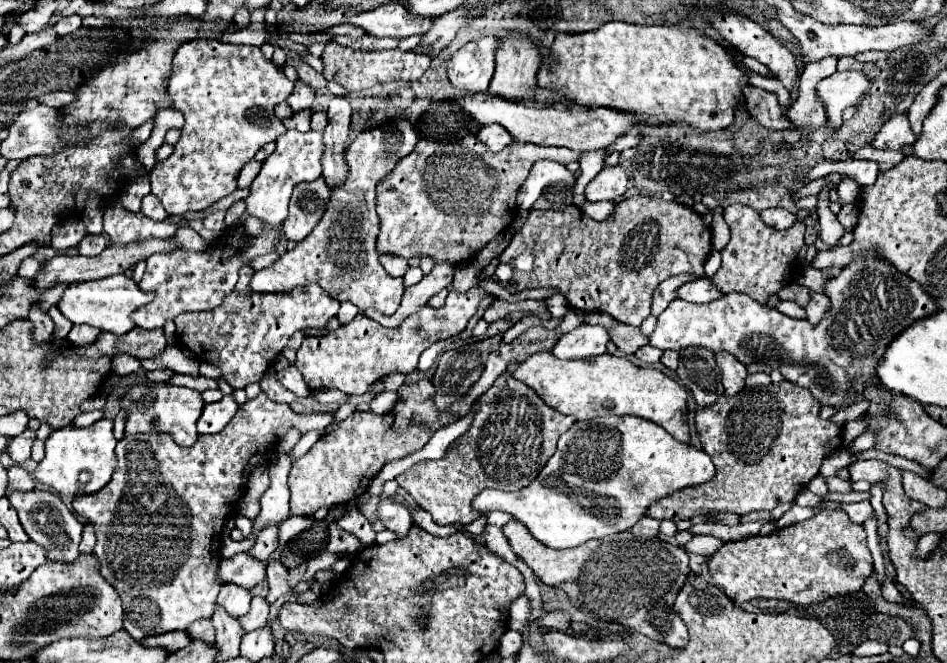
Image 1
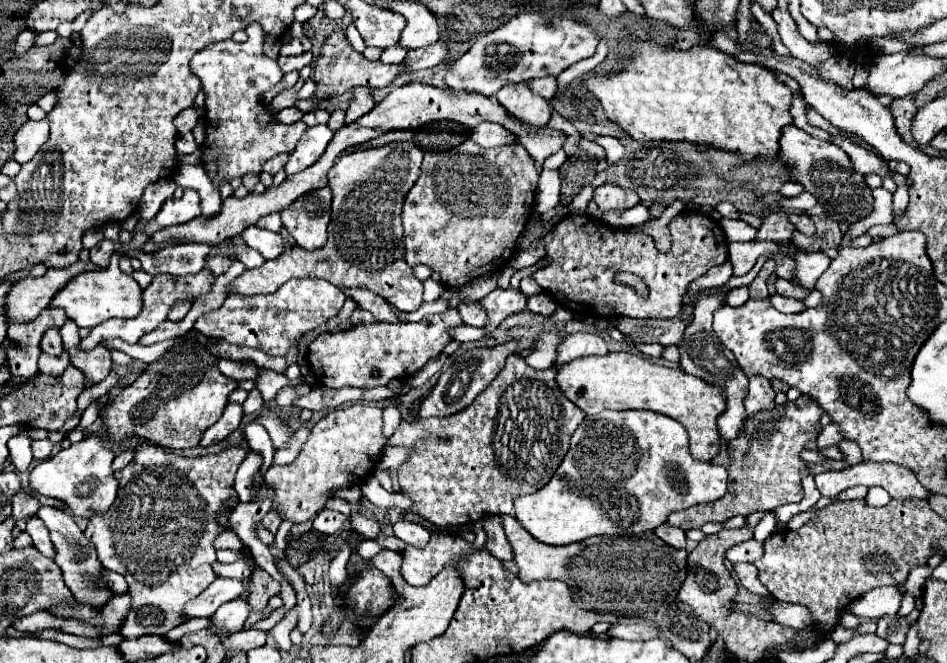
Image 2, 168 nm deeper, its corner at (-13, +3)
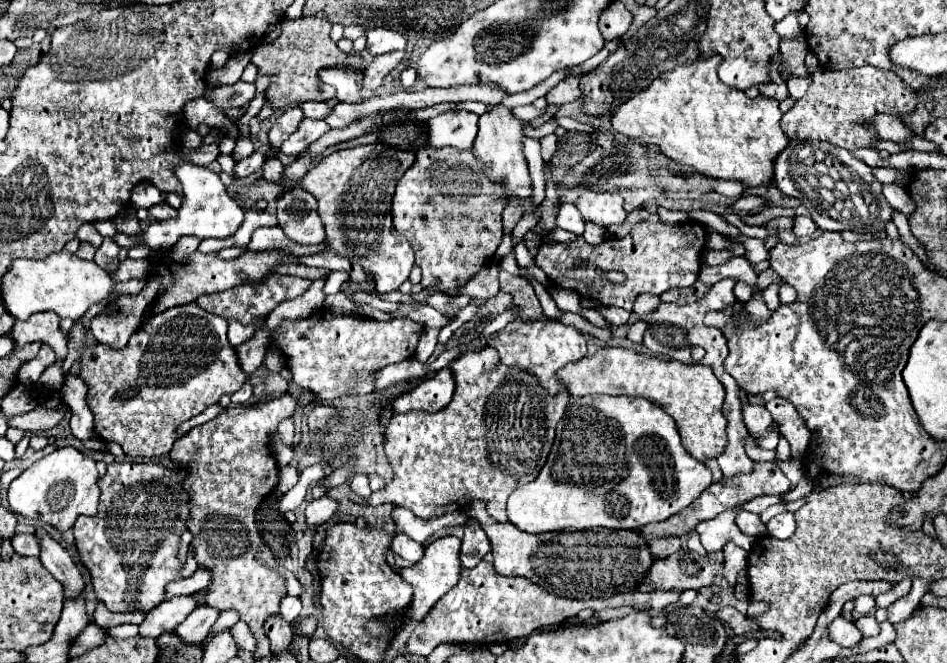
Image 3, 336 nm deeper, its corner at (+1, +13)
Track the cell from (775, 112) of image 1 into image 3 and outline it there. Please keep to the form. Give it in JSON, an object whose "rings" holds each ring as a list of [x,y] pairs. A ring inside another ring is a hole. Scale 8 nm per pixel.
{"rings":[[[791,141],[777,165],[773,167],[777,187],[801,201],[811,213],[815,225],[823,231],[855,231],[855,233],[877,233],[885,231],[885,225],[893,219],[893,207],[881,193],[881,183],[875,179],[873,169],[853,153],[837,149],[827,141]]]}

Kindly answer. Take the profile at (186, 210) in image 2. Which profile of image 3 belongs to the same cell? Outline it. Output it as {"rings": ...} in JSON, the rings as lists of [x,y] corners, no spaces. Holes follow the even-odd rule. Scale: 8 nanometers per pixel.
{"rings":[[[161,203],[161,205],[153,205],[153,209],[149,209],[149,213],[157,219],[157,221],[167,221],[177,217],[177,211],[169,205],[169,203]]]}

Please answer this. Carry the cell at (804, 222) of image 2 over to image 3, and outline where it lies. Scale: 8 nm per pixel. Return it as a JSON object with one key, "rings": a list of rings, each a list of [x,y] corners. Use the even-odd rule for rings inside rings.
{"rings":[[[795,217],[793,233],[795,233],[797,237],[811,237],[815,231],[817,231],[817,225],[813,223],[811,217]]]}

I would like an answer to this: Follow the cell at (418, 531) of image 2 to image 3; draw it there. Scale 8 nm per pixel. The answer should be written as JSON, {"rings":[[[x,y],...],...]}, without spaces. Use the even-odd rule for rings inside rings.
{"rings":[[[397,535],[393,539],[393,545],[391,545],[391,551],[411,563],[417,563],[421,559],[421,553],[423,553],[423,545],[421,543],[415,543],[413,539],[409,539],[407,535]]]}

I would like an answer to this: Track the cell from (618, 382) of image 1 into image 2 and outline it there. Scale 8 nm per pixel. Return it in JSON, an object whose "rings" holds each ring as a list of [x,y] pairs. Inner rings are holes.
{"rings":[[[609,353],[605,357],[581,357],[557,365],[557,385],[565,397],[581,407],[587,417],[603,409],[649,409],[677,419],[689,433],[691,453],[699,461],[711,461],[719,451],[717,417],[723,413],[723,391],[681,369],[651,363],[635,353]]]}

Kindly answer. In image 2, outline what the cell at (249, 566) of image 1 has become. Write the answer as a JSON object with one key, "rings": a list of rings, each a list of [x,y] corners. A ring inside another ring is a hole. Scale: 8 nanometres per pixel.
{"rings":[[[217,577],[199,597],[195,597],[191,603],[187,603],[187,607],[183,607],[183,611],[187,611],[187,619],[211,617],[221,603],[241,597],[243,593],[245,593],[245,583],[241,579]]]}

